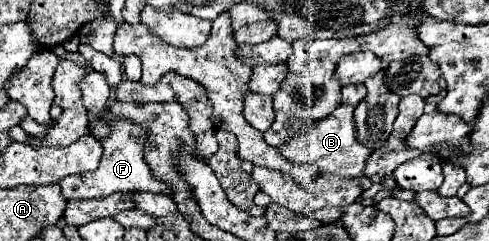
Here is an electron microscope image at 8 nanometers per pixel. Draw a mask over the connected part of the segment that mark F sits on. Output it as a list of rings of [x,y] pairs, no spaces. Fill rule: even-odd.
[[[115,121],[115,125],[111,125],[111,137],[101,141],[103,145],[103,157],[101,163],[97,167],[97,171],[93,173],[79,173],[79,175],[69,175],[65,177],[59,185],[63,191],[63,197],[69,199],[93,199],[93,197],[107,197],[111,193],[135,193],[135,191],[149,191],[149,193],[163,193],[163,195],[171,195],[167,193],[167,189],[163,189],[163,185],[159,185],[159,181],[155,181],[155,177],[151,177],[151,169],[147,169],[147,163],[143,161],[143,145],[139,145],[139,129],[135,129],[135,125],[127,125],[127,121]]]

